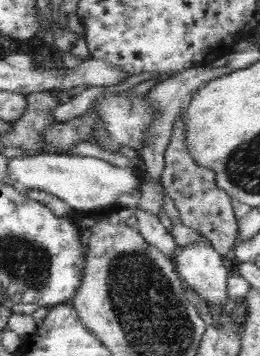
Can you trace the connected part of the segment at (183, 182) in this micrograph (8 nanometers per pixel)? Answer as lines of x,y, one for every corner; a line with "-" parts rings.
191,91
187,99
181,105
179,115
173,121
173,129
165,151
165,169
162,173
162,182
165,191
175,202
175,206
180,213
180,220
185,226
195,229
209,238
210,245
226,259
229,252
236,245
235,240
239,235
239,220
233,208
233,197
216,184
216,173
199,165
188,150
186,140
186,123
184,123
184,111
189,107
192,95
197,91

